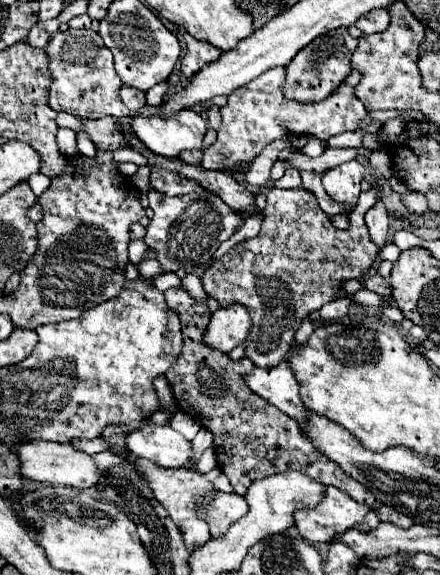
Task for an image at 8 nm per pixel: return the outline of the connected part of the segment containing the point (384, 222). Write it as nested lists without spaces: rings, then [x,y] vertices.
[[[377,201],[367,213],[365,213],[365,225],[371,233],[371,239],[383,247],[385,245],[385,237],[387,237],[387,227],[389,227],[389,215],[387,209],[381,201]]]

